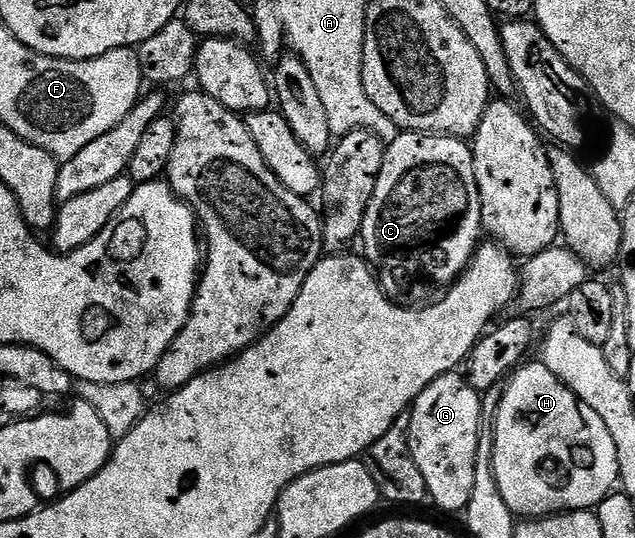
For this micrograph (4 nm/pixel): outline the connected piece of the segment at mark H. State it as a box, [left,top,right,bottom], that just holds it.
[492,363,618,518]

